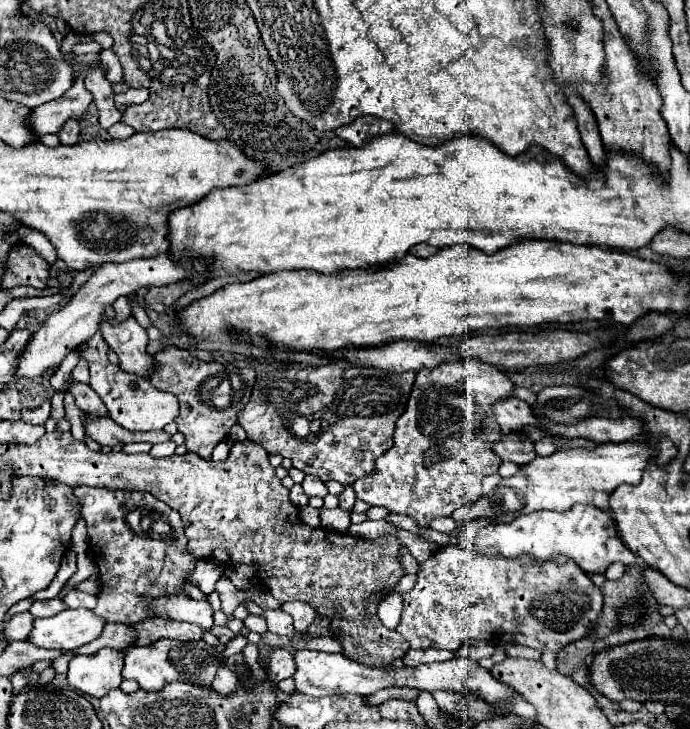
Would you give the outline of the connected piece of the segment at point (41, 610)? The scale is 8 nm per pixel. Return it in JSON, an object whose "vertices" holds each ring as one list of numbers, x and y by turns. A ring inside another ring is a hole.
{"vertices":[[53,598,53,600,35,600,29,612,31,612,35,618,47,618,47,616,55,616,57,612,61,612,61,610,65,610,65,608,67,608,67,606,65,606,63,600]]}

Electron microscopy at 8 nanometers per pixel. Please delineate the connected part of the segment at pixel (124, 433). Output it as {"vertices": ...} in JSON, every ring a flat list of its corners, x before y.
{"vertices":[[85,412,85,434,99,442,101,446,115,446,115,444,129,444,129,442,165,442,171,436,165,432,129,432,123,426,117,426,109,416,105,418,87,418,89,414]]}

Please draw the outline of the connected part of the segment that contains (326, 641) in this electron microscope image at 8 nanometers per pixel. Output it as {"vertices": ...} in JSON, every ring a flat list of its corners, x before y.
{"vertices":[[289,638,293,648,311,648,311,650,325,650,325,652,341,652,341,644,333,638,313,638,313,640,295,640]]}

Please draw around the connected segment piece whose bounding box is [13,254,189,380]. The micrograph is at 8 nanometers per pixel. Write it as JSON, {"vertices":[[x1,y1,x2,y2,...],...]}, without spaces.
{"vertices":[[161,254,155,258,143,258,143,260,129,260,123,264,101,266,79,288,79,292,69,300,69,304,51,312,47,316,47,320,41,322,39,330,29,338,25,350,17,356,17,372,15,372,13,380,45,376,47,370,59,366,71,350,75,350,79,344,83,344,89,336,93,336,97,332,103,308,107,304,113,304,119,296,129,296,143,286,163,286,169,282,177,282,187,276,189,276,189,272,185,268,177,266,169,254]]}

